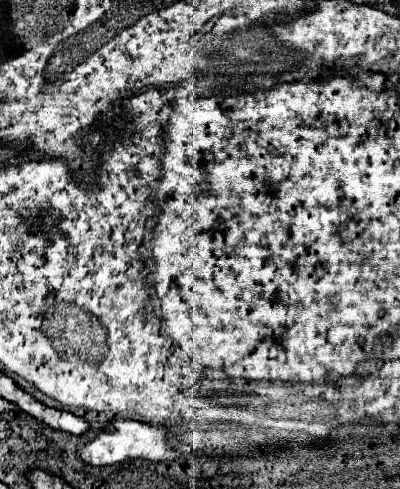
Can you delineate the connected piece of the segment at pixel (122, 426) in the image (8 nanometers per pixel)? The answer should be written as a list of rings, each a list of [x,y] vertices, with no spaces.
[[[117,417],[115,421],[111,421],[109,425],[103,427],[103,431],[97,433],[97,437],[89,443],[85,443],[83,447],[79,447],[79,457],[83,459],[83,463],[89,465],[113,465],[113,463],[121,463],[125,459],[151,459],[151,461],[171,461],[175,457],[179,457],[177,451],[173,451],[165,441],[167,441],[167,429],[161,427],[153,427],[147,423],[139,423],[139,421],[131,421],[131,419],[121,419]]]

